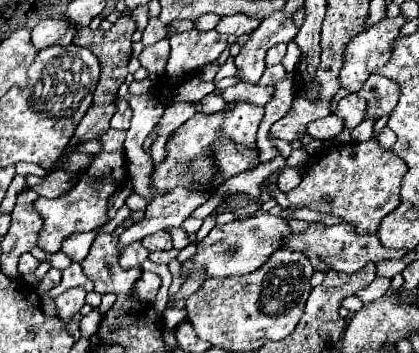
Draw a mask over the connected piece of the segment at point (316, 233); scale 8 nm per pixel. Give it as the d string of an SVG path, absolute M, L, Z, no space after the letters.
M311 222L307 230L303 232L291 232L289 238L285 238L283 248L291 248L295 252L309 256L317 256L317 258L325 258L325 262L329 262L329 266L333 266L333 270L341 270L341 272L357 272L359 268L363 268L367 262L379 262L379 260L399 260L403 258L403 250L385 250L385 246L381 246L379 238L375 234L371 236L361 236L355 234L353 226L341 222L335 226L327 226L321 222Z

